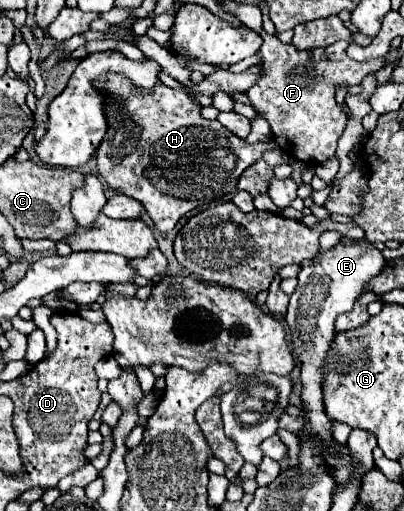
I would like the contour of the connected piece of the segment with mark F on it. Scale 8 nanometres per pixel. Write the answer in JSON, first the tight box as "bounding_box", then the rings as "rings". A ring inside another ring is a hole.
{"bounding_box":[248,31,386,165],"rings":[[[266,31],[260,35],[264,39],[260,47],[264,77],[248,91],[248,97],[270,123],[274,141],[280,143],[284,153],[294,151],[294,159],[318,165],[336,153],[336,143],[346,129],[346,113],[334,99],[336,85],[358,85],[368,73],[380,71],[386,65],[386,57],[360,63],[346,57],[348,41],[302,51],[294,45],[284,45],[276,35]]]}

